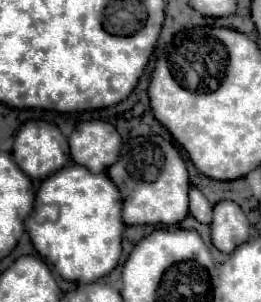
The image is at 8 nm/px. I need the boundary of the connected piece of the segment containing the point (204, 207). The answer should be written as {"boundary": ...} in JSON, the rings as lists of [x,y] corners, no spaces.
{"boundary":[[[196,187],[190,189],[190,215],[200,223],[212,221],[212,203]]]}

